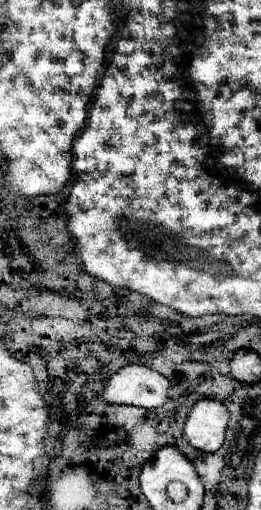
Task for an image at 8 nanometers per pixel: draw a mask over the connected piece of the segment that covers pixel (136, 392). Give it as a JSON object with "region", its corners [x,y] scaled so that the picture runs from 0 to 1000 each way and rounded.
{"region":[[[552,714],[460,722],[391,765],[414,792],[498,792],[544,800],[605,800],[644,784],[644,745]]]}

